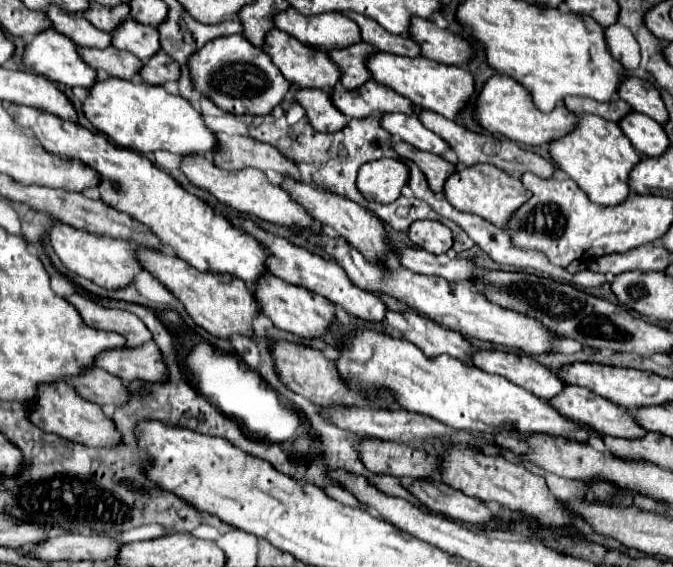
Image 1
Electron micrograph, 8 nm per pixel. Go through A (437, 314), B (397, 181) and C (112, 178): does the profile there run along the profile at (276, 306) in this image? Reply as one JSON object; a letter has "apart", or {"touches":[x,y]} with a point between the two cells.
{"A":"apart","B":"apart","C":{"touches":[258,278]}}

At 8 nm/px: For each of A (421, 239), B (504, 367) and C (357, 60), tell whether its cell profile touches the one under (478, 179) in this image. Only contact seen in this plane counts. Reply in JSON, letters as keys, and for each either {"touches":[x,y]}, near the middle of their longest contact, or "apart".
{"A":"apart","B":"apart","C":"apart"}

